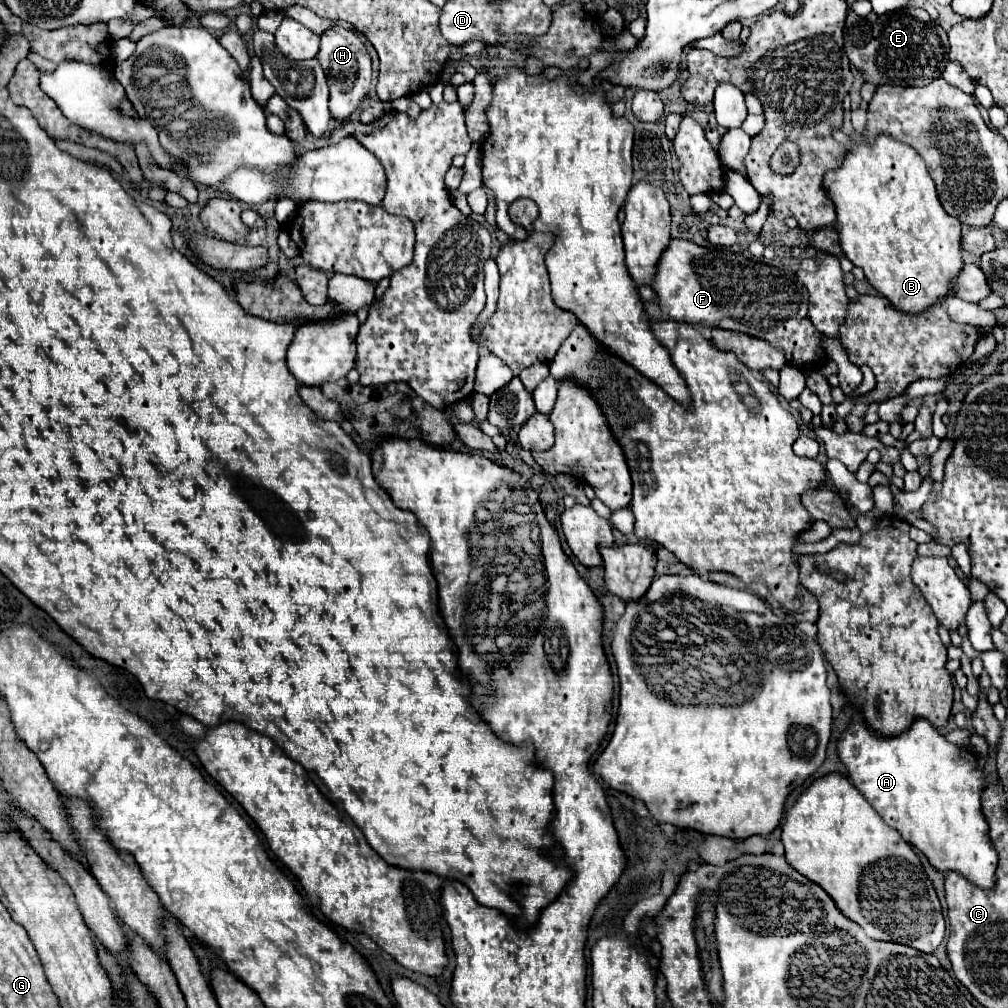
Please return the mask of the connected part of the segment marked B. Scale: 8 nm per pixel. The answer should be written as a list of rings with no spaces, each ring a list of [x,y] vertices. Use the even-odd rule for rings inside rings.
[[[850,133],[850,147],[844,153],[838,169],[826,171],[824,189],[836,207],[836,227],[842,253],[862,267],[866,279],[878,289],[890,303],[902,311],[924,311],[932,303],[938,303],[950,293],[950,281],[962,269],[960,231],[962,223],[952,219],[940,205],[936,183],[930,177],[924,159],[906,143],[894,141],[894,137],[880,133],[872,143],[858,133]]]

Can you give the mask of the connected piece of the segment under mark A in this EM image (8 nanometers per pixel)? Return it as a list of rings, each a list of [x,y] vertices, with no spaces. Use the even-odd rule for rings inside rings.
[[[864,717],[850,721],[844,733],[838,739],[838,757],[848,769],[848,777],[854,787],[866,797],[866,801],[876,809],[876,813],[900,835],[920,849],[928,861],[938,871],[962,871],[962,875],[978,887],[994,887],[994,871],[998,867],[998,855],[988,837],[988,823],[982,815],[980,795],[984,789],[982,769],[976,767],[976,757],[954,743],[948,743],[946,737],[934,729],[926,719],[918,717],[912,721],[910,729],[900,735],[888,737],[880,735],[868,727]]]

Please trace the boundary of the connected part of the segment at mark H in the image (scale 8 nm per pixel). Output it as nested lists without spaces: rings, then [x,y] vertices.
[[[334,25],[332,29],[324,31],[322,45],[320,45],[316,59],[326,71],[326,79],[330,87],[330,113],[336,121],[344,123],[368,99],[368,91],[372,83],[370,55],[354,29],[348,29],[344,25]]]

